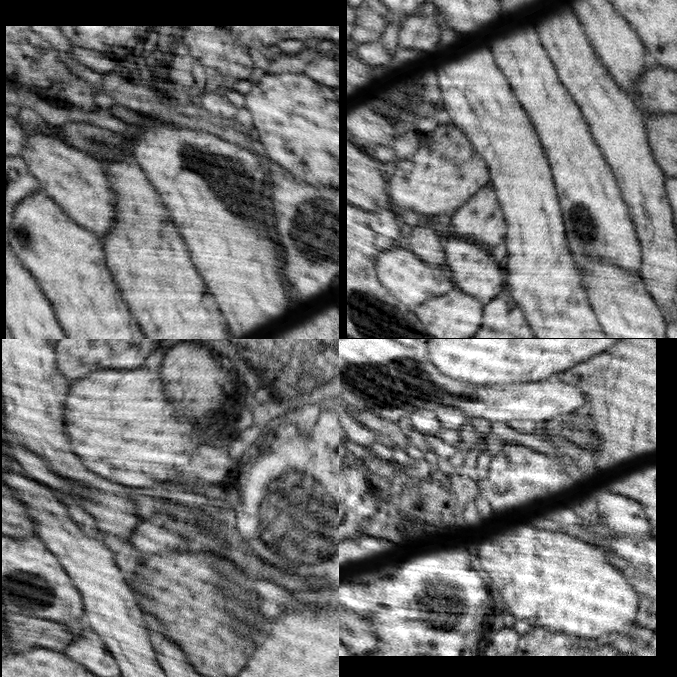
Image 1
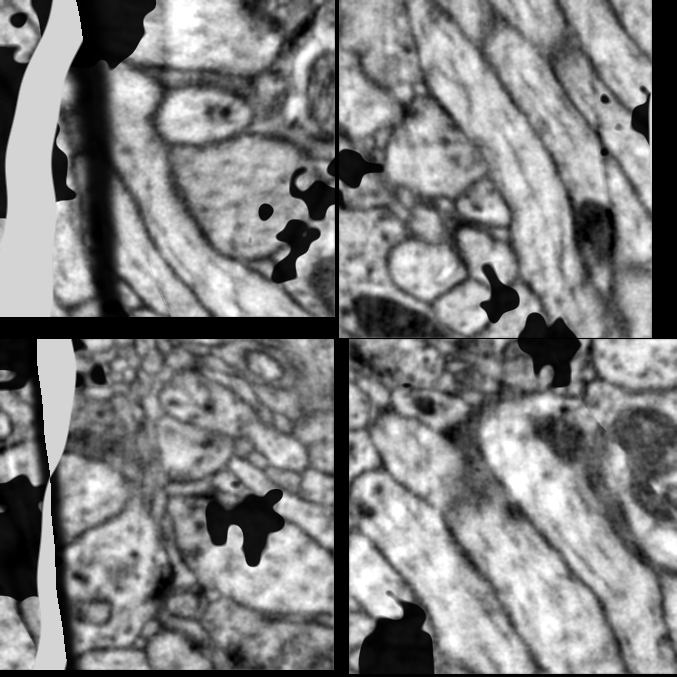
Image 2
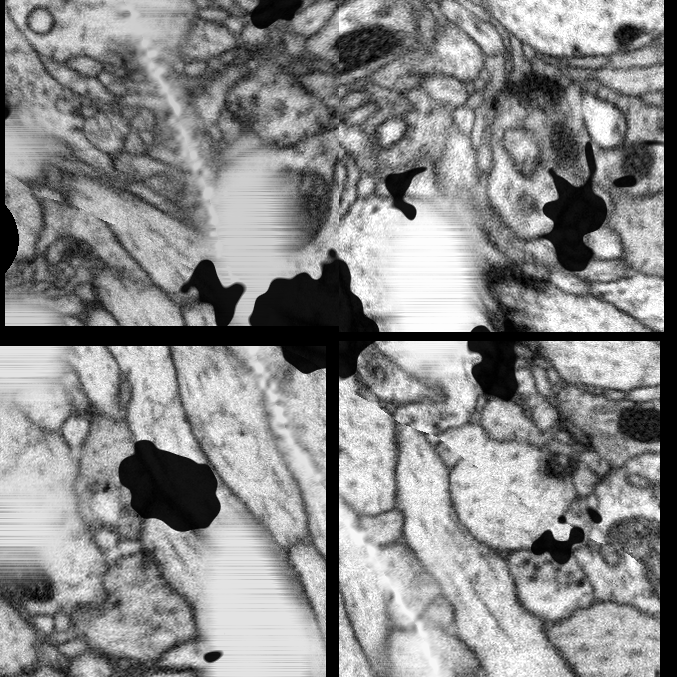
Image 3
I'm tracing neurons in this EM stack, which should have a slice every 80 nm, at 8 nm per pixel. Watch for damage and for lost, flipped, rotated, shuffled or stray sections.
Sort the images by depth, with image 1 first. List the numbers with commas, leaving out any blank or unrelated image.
1, 2, 3

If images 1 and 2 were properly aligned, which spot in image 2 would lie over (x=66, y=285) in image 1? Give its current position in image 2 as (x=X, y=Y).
(x=400, y=542)

